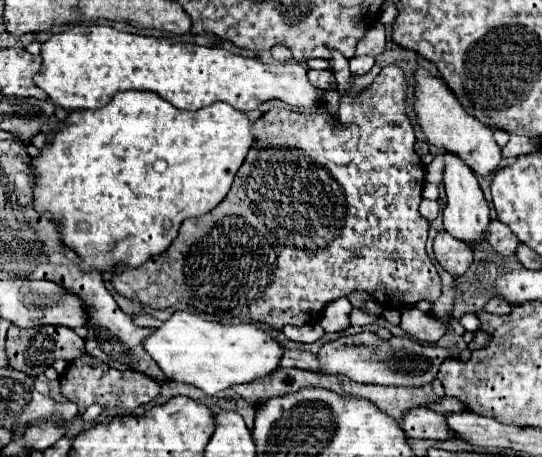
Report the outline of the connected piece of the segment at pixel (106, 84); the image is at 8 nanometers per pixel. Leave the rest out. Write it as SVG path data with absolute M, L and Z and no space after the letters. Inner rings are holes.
M109 25L77 27L51 35L41 47L41 57L43 65L35 75L35 85L43 89L55 105L67 111L105 107L115 93L129 89L153 91L173 107L187 111L197 111L217 101L229 103L243 113L271 99L299 109L315 109L325 103L325 91L309 83L303 63L265 65L221 47L199 47L175 43L165 37L131 35Z

